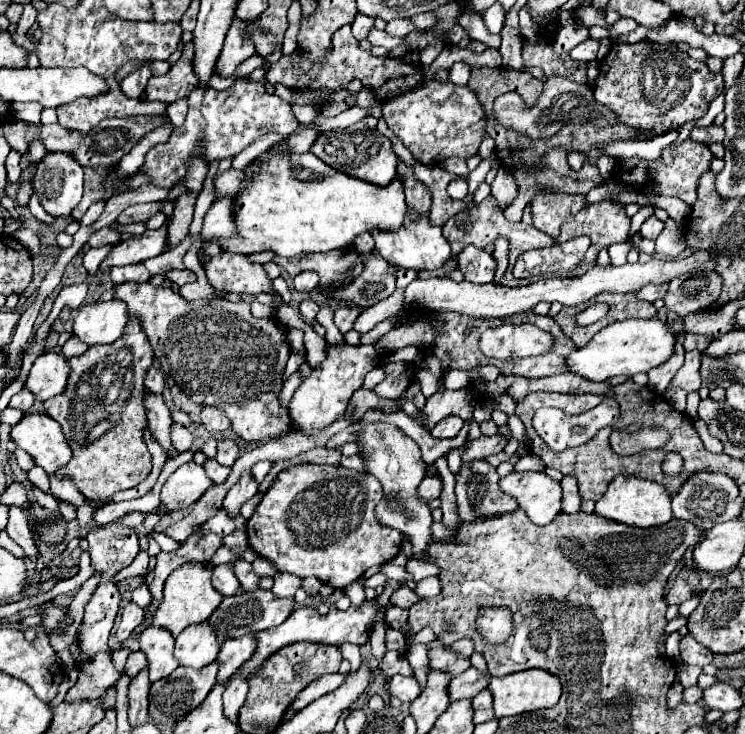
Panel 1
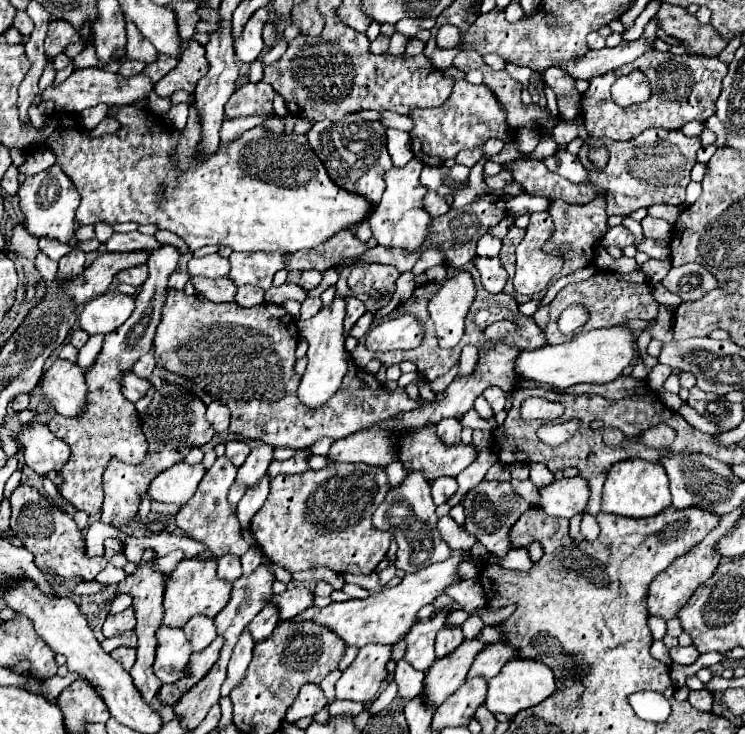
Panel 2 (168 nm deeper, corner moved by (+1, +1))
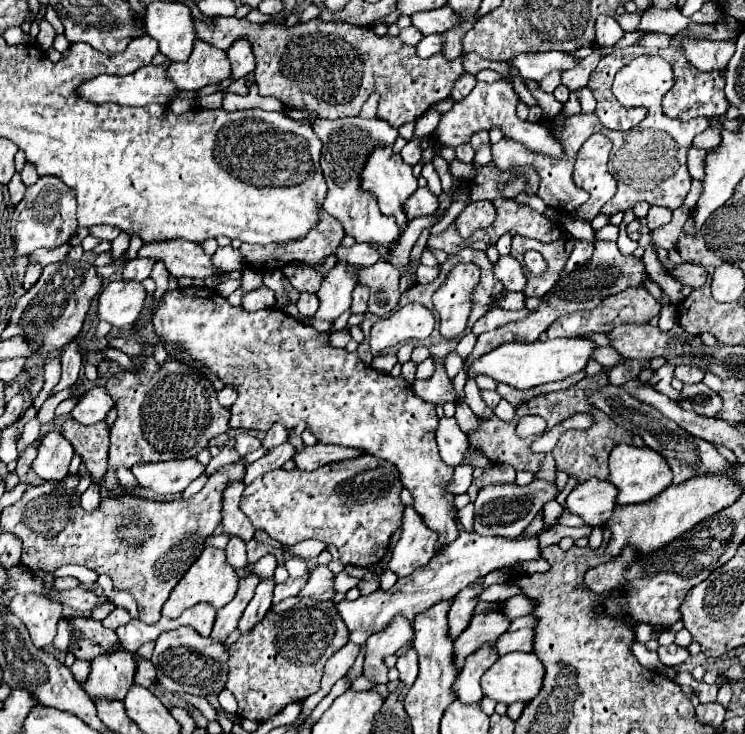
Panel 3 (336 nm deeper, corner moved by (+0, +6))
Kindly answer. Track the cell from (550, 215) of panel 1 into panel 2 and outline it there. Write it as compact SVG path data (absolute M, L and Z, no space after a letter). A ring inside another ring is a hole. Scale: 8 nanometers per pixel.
M548 210L532 213L524 240L518 244L518 262L514 284L520 294L540 292L560 270L560 254L546 254L544 244L552 236L554 223Z

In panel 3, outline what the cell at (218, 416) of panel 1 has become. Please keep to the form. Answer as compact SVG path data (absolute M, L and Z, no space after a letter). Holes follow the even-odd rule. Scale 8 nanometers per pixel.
M225 385L221 391L219 391L219 401L223 407L231 407L237 399L237 389L233 389L231 385Z

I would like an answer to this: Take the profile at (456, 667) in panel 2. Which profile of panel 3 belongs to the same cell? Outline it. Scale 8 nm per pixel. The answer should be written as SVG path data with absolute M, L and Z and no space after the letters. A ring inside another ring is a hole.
M489 609L489 613L477 613L469 627L455 639L455 665L463 667L471 653L475 653L483 643L497 641L509 629L509 625L511 619L507 619L503 613L497 613L497 609Z

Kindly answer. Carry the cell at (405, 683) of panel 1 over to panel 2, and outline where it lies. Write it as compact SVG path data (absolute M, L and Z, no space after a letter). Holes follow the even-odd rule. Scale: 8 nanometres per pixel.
M400 660L394 672L398 684L398 696L404 700L412 700L422 694L424 688L424 672L414 670L406 660Z

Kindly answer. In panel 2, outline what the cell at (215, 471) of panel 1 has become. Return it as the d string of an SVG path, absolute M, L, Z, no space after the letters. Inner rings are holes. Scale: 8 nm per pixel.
M220 456L214 466L210 470L206 470L196 494L184 504L180 506L180 510L176 512L176 526L180 530L184 530L184 534L192 540L202 542L210 552L214 552L216 558L224 556L224 554L234 554L234 556L244 556L250 548L250 544L242 538L240 534L240 522L236 518L236 512L228 506L228 490L234 484L236 478L236 468L234 464L226 458Z

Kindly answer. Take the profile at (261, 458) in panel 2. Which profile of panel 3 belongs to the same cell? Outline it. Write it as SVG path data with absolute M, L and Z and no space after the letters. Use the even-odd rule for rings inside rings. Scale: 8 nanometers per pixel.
M277 423L277 425L271 425L271 429L267 431L267 435L263 439L263 447L271 451L273 447L277 447L277 445L281 445L285 441L287 441L287 429L285 429L285 425Z

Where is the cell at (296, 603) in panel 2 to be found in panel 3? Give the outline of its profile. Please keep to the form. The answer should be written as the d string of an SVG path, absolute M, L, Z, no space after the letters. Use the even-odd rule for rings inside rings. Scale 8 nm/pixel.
M317 565L317 569L311 573L307 585L301 589L299 597L315 597L315 599L333 599L335 597L335 575L329 571L327 565Z

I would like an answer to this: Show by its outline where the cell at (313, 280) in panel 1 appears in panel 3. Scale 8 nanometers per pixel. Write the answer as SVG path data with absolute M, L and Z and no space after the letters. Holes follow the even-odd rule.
M299 267L297 273L289 279L289 283L297 289L297 291L307 291L307 293L317 293L321 287L323 275L311 267Z

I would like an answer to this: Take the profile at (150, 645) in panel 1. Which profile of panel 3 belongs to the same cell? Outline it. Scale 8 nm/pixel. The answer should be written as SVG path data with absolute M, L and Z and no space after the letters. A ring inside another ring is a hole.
M179 627L159 635L151 663L157 671L157 681L165 691L185 691L191 695L207 697L219 695L225 689L229 673L229 651L221 641L201 637L195 629Z

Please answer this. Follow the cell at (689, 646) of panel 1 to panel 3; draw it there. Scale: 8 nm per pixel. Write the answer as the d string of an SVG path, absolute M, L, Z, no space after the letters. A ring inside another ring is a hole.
M671 643L669 647L657 647L657 655L659 655L659 661L663 665L669 665L669 667L677 667L689 657L687 649L677 647L675 643Z

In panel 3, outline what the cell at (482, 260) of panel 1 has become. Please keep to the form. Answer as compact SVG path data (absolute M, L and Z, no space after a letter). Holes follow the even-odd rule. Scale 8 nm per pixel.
M511 255L499 257L495 265L495 275L507 291L523 291L527 285L527 277L521 271L521 263Z

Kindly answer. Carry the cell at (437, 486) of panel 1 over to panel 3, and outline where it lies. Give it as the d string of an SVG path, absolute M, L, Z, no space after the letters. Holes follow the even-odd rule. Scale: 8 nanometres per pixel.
M459 465L459 467L455 467L453 483L451 483L447 489L449 489L451 493L455 493L455 495L467 493L471 481L473 481L473 467L469 467L469 465Z

